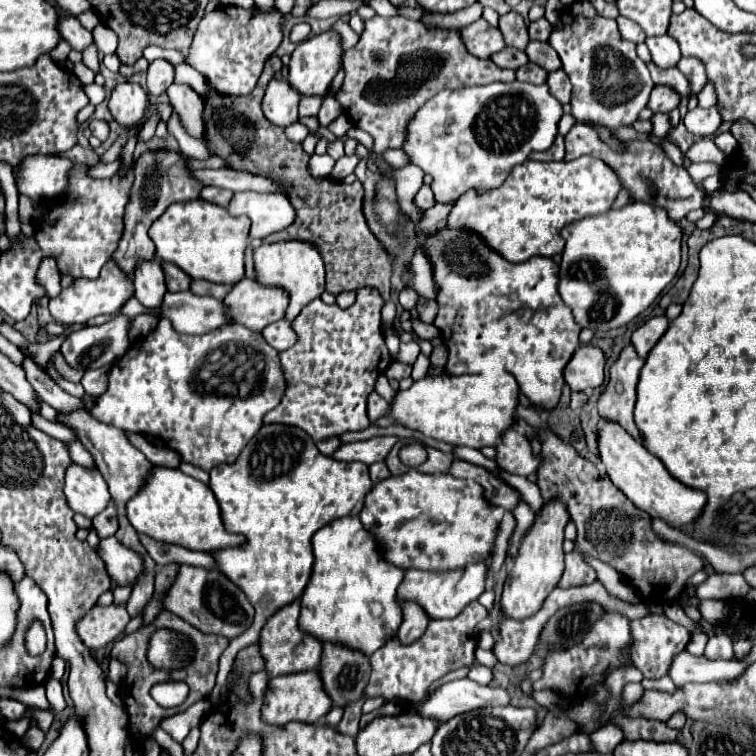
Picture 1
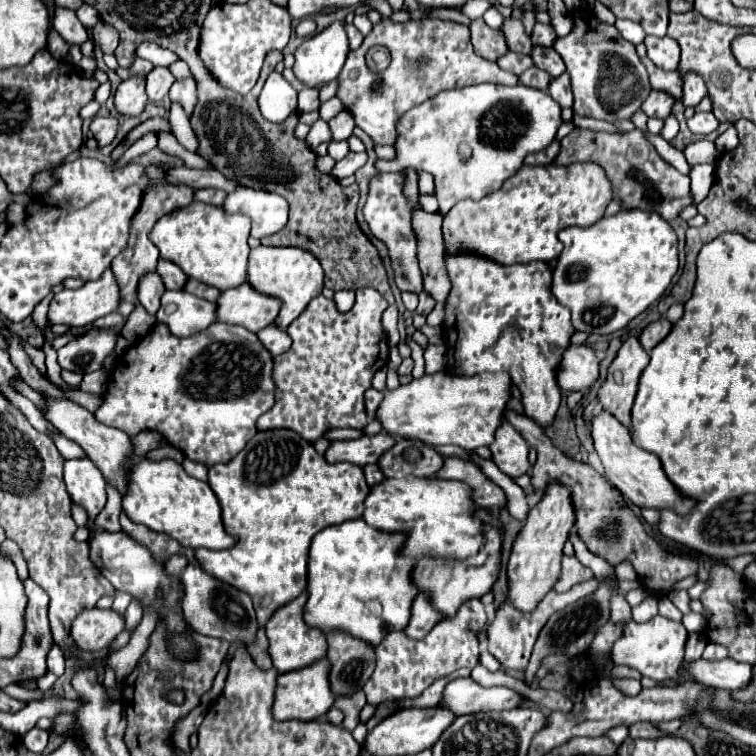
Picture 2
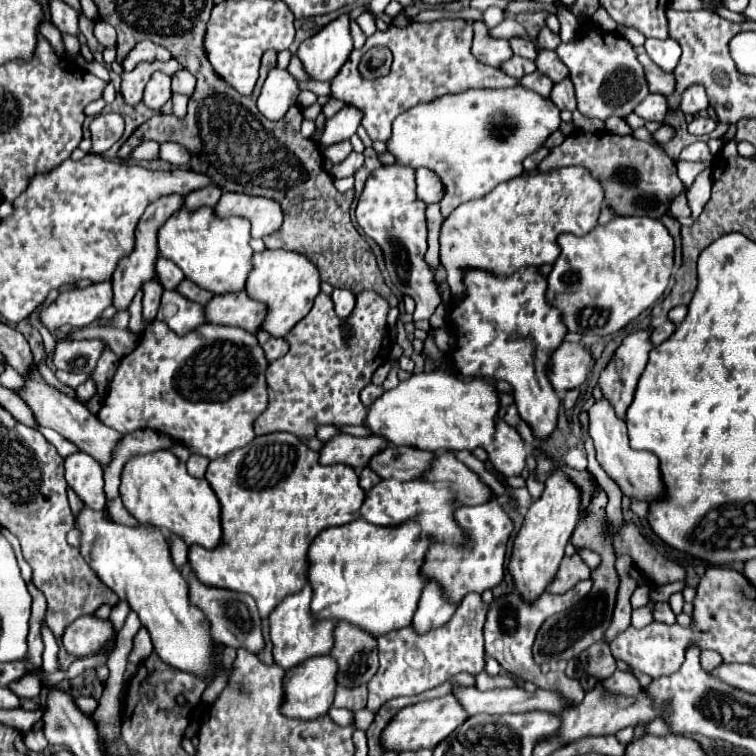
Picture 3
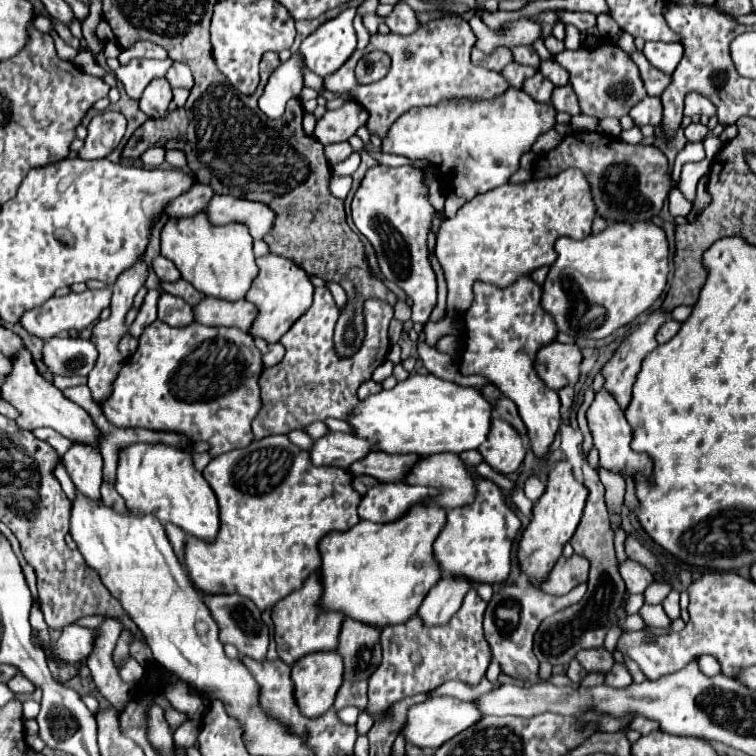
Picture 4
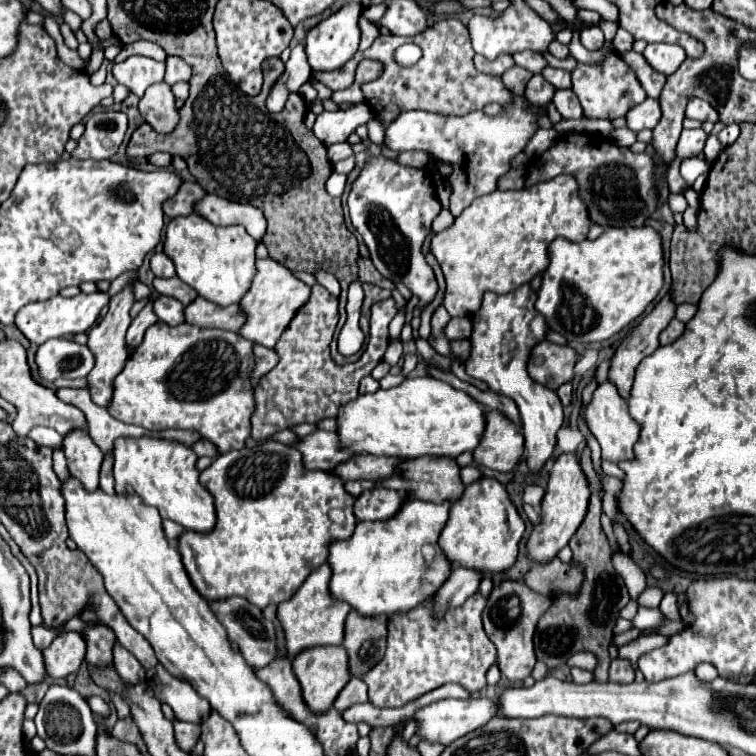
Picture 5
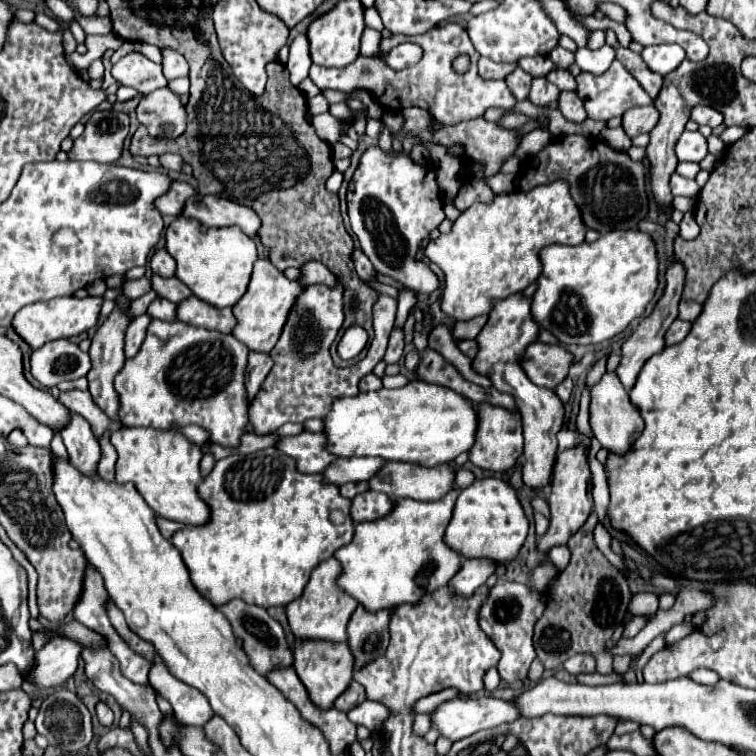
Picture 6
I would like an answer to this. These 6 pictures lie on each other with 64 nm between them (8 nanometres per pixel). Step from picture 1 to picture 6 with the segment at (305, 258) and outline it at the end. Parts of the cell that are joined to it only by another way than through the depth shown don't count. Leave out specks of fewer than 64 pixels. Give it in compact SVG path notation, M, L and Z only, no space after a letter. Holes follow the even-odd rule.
M258 258L254 264L250 286L246 294L240 298L240 302L234 306L234 316L238 318L238 324L232 330L232 334L250 350L270 352L282 334L282 326L286 324L290 310L298 300L298 294L302 294L302 288L304 286L300 282L288 280L284 272L278 270L272 262L268 262L266 258Z

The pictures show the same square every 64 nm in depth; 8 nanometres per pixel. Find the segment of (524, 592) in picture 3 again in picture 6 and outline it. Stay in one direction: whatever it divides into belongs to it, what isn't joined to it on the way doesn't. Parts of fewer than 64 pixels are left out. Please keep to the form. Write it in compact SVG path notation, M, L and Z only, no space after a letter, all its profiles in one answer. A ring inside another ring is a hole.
M582 444L570 450L564 450L562 454L556 456L556 464L552 470L552 482L550 482L548 506L550 506L550 526L542 536L538 536L538 542L536 542L536 548L540 554L548 554L554 546L566 544L570 536L576 534L576 530L586 522L586 518L592 512L592 506L594 506L592 480L590 480L590 470L588 470Z

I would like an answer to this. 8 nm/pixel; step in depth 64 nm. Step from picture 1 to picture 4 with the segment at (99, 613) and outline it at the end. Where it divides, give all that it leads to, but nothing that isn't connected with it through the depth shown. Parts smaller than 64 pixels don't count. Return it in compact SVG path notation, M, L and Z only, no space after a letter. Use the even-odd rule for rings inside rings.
M70 624L62 630L56 646L50 646L48 656L54 658L56 654L64 662L82 662L90 656L96 638L98 638L98 628Z

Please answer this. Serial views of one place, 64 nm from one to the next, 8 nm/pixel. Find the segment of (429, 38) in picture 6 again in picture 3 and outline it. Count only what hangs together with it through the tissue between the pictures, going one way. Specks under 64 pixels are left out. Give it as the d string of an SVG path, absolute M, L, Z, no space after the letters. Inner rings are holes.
M436 20L436 22L412 22L410 26L404 26L404 28L398 28L398 26L388 26L388 30L376 30L364 44L364 48L360 50L352 50L348 62L342 66L342 70L336 74L336 78L332 80L332 96L342 100L344 104L348 106L354 106L358 108L364 118L362 118L362 126L364 130L368 132L368 136L372 140L382 140L382 142L388 142L390 140L390 134L392 134L392 122L398 114L406 112L408 108L416 106L416 104L422 104L422 102L430 102L442 94L450 94L450 92L464 92L468 88L510 88L510 86L516 86L518 80L516 78L510 78L508 74L502 74L500 68L494 68L494 66L486 66L482 62L478 62L474 56L472 56L472 24L468 24L466 20ZM374 46L386 46L390 48L392 56L394 56L394 62L392 62L392 68L390 68L390 74L388 76L382 76L382 78L374 78L374 80L366 80L362 78L360 70L358 70L358 64L360 64L360 58L364 56L366 50L374 48Z

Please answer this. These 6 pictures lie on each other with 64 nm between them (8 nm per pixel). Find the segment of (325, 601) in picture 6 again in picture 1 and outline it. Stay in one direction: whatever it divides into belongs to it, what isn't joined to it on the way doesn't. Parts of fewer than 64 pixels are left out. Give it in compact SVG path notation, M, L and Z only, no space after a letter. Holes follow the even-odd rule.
M292 602L282 606L274 616L270 616L260 630L258 646L260 654L266 662L266 672L270 678L274 676L284 676L284 674L298 674L298 672L308 672L318 668L320 654L322 654L322 642L316 640L310 634L300 632L298 628L298 612L300 612L300 602Z

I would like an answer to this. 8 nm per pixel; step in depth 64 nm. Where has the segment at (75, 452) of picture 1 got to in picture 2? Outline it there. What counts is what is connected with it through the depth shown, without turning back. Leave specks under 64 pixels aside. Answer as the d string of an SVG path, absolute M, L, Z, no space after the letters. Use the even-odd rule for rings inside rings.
M52 436L52 440L64 458L68 458L68 460L86 458L86 454L82 454L82 448L76 442L70 442L66 436Z

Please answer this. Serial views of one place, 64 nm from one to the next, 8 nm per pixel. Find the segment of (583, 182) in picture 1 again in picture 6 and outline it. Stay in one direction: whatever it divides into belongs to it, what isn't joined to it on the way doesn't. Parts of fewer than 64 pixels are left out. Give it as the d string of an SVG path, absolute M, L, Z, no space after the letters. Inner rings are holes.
M550 182L546 186L536 186L530 192L512 192L498 194L490 204L476 202L464 210L448 234L440 234L436 240L430 240L426 246L426 256L444 272L444 294L442 294L442 312L454 320L470 320L480 314L488 314L492 300L502 300L510 294L516 294L530 286L542 272L538 254L548 244L580 244L584 242L586 224L574 200L570 198L570 188L566 182Z

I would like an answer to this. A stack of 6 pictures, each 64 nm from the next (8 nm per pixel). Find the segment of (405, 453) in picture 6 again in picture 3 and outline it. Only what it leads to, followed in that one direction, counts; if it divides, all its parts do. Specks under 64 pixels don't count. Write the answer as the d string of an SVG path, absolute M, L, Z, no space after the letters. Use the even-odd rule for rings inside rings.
M436 370L430 374L412 374L410 380L384 392L370 406L366 424L394 446L418 446L428 452L474 450L492 442L498 410L500 396L494 384L482 378L462 382L444 370Z

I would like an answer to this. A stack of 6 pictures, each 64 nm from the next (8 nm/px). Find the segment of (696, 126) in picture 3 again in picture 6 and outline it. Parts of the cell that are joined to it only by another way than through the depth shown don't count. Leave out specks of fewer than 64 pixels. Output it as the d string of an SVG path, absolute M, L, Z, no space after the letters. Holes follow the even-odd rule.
M684 130L678 144L676 144L676 156L678 160L688 160L688 162L700 162L708 154L706 150L706 138L696 130L688 132Z

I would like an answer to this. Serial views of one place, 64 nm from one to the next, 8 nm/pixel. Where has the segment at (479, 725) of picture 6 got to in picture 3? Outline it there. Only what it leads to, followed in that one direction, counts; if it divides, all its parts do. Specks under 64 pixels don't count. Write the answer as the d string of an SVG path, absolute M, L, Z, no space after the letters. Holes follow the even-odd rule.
M452 694L438 698L438 700L426 700L426 702L418 702L412 706L402 708L382 730L380 734L380 742L378 746L384 752L406 752L406 750L422 750L422 748L434 748L440 740L444 740L452 730L456 730L464 720L468 718L468 714L462 710L462 706L456 702L456 698Z

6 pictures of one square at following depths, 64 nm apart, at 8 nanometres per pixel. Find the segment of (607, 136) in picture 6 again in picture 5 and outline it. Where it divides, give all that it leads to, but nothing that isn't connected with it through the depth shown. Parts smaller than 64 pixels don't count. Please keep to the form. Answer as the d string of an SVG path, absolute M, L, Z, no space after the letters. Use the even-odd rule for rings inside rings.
M618 128L610 136L618 146L632 146L636 142L636 134L630 128Z

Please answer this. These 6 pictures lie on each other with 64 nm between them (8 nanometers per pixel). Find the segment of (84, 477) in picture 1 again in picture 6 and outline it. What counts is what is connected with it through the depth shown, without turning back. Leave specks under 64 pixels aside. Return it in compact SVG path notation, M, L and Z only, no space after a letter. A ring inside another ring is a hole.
M74 414L68 426L60 434L68 450L68 462L74 464L74 468L80 470L80 474L86 474L86 476L96 474L100 444L92 434L90 424L82 416Z

